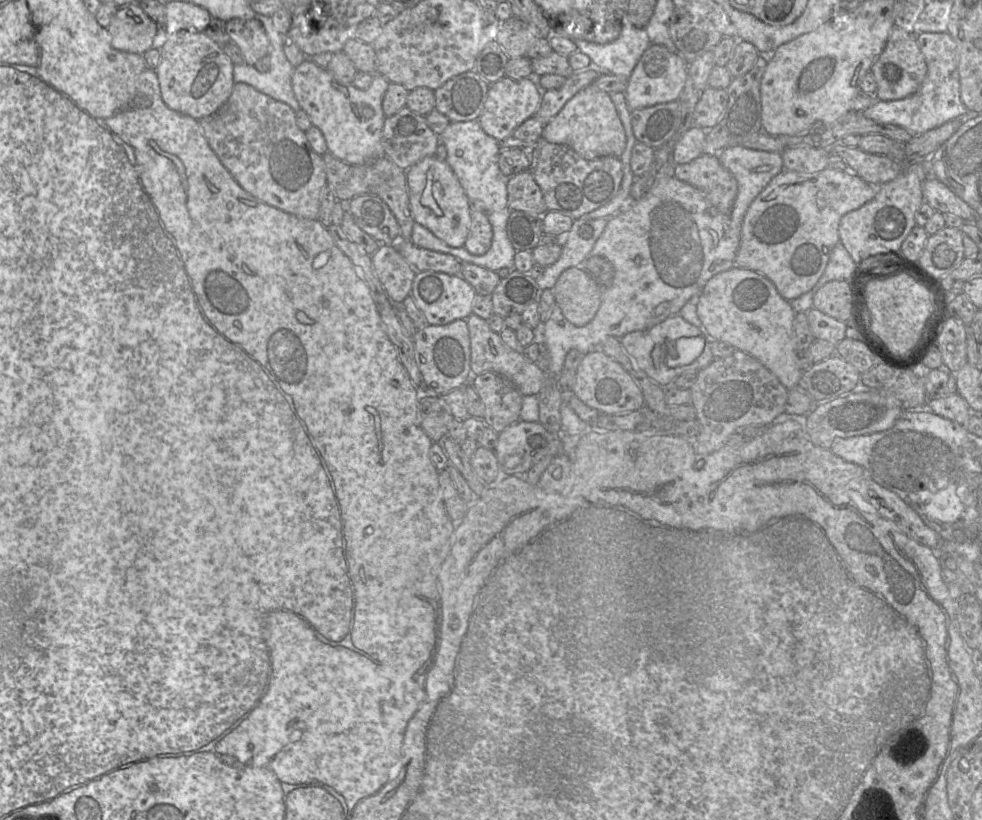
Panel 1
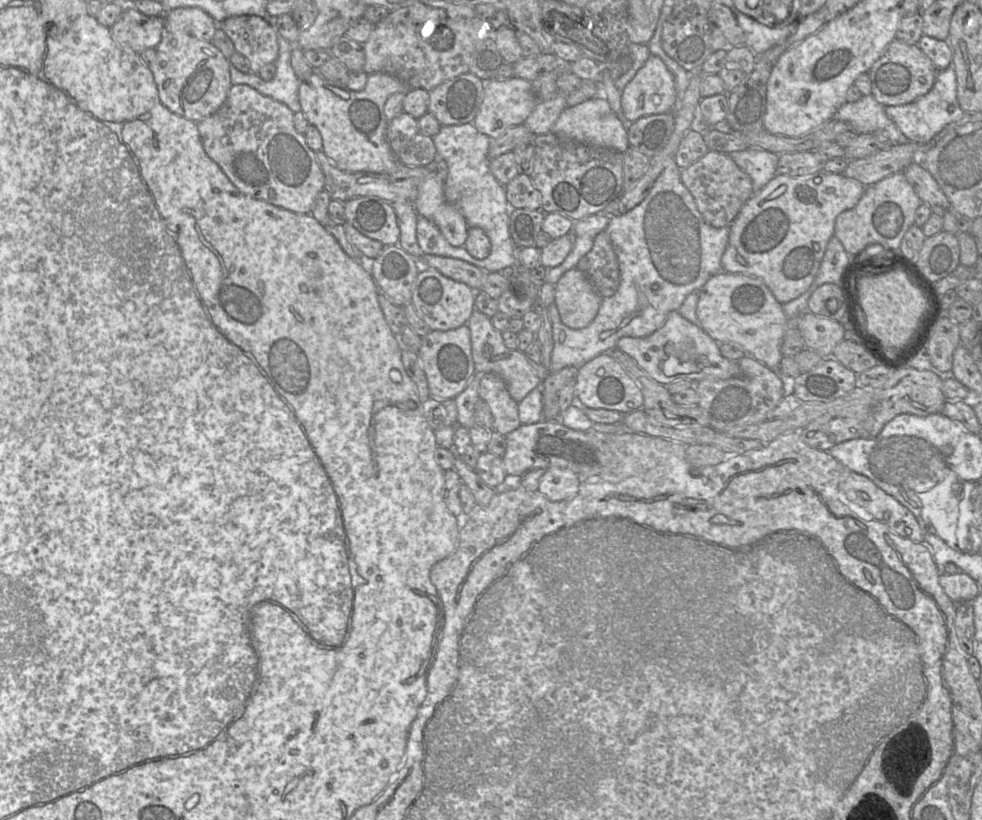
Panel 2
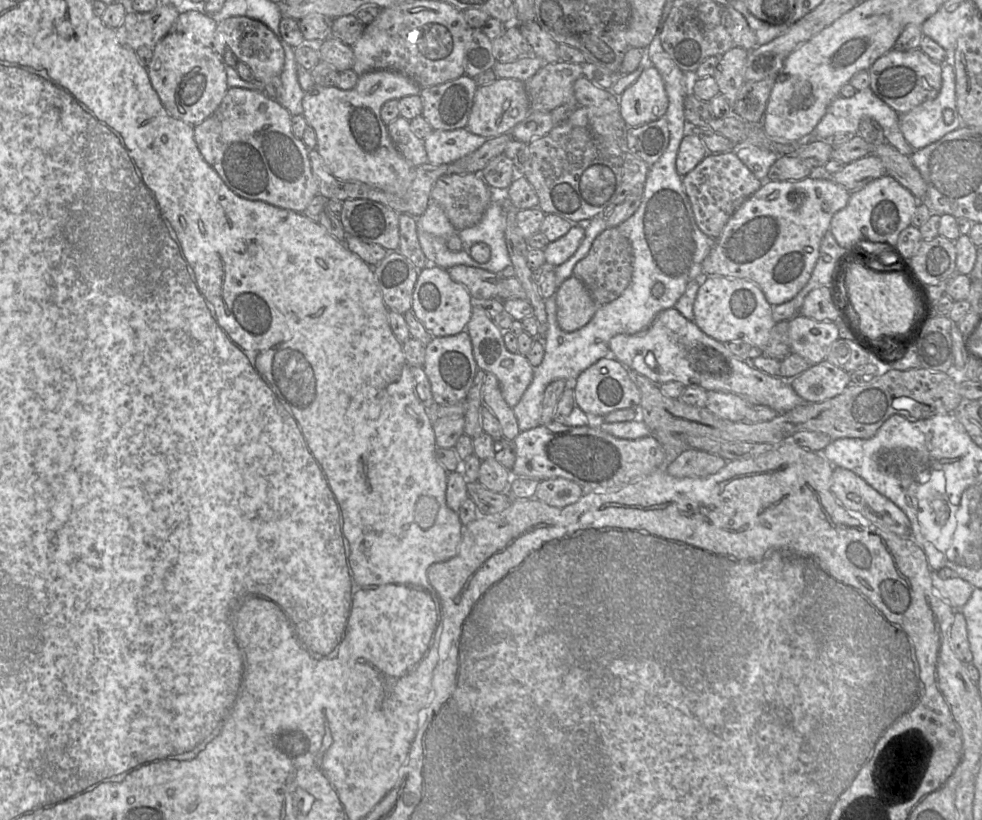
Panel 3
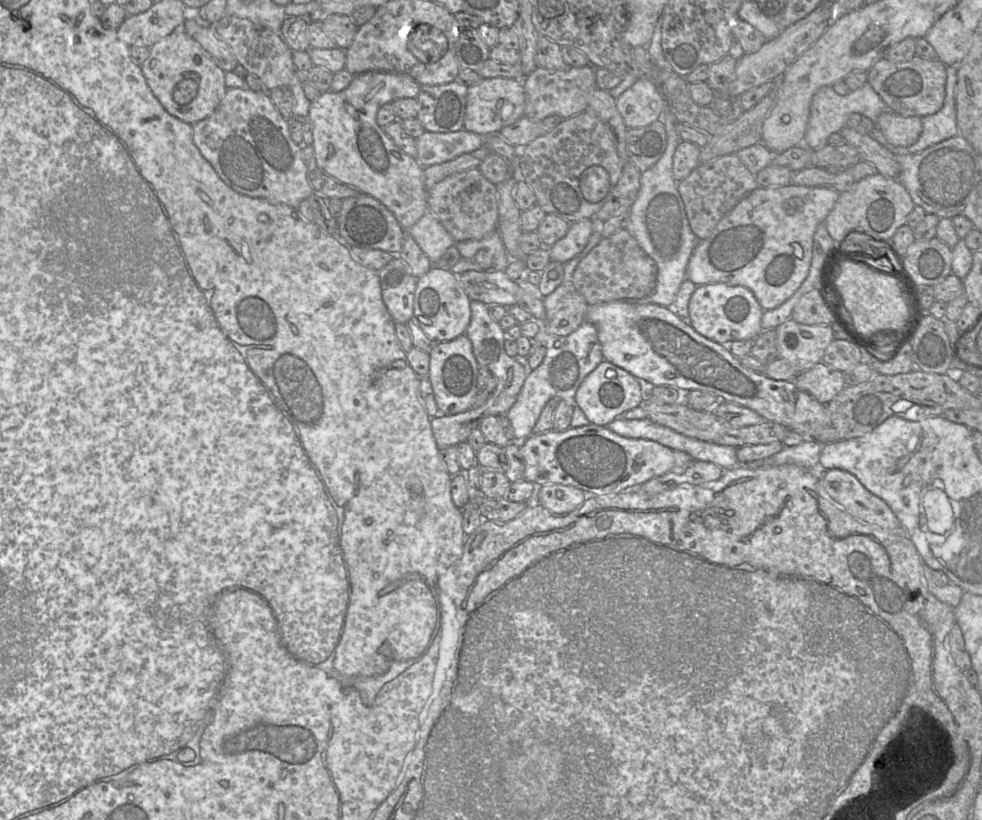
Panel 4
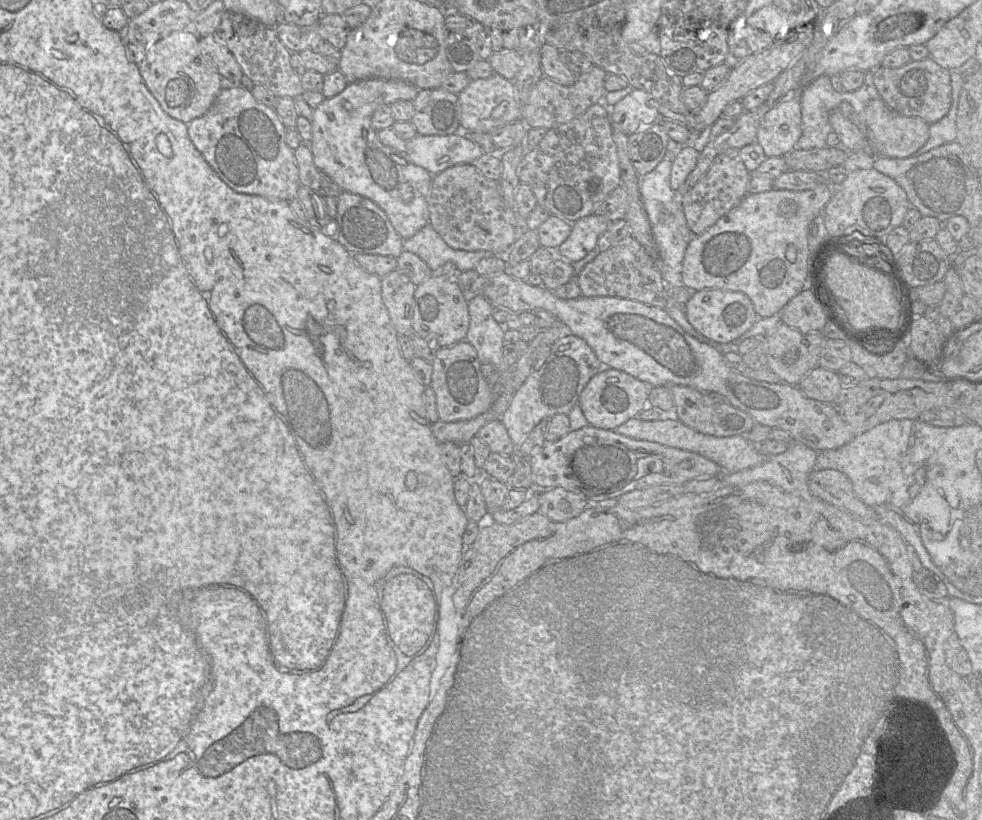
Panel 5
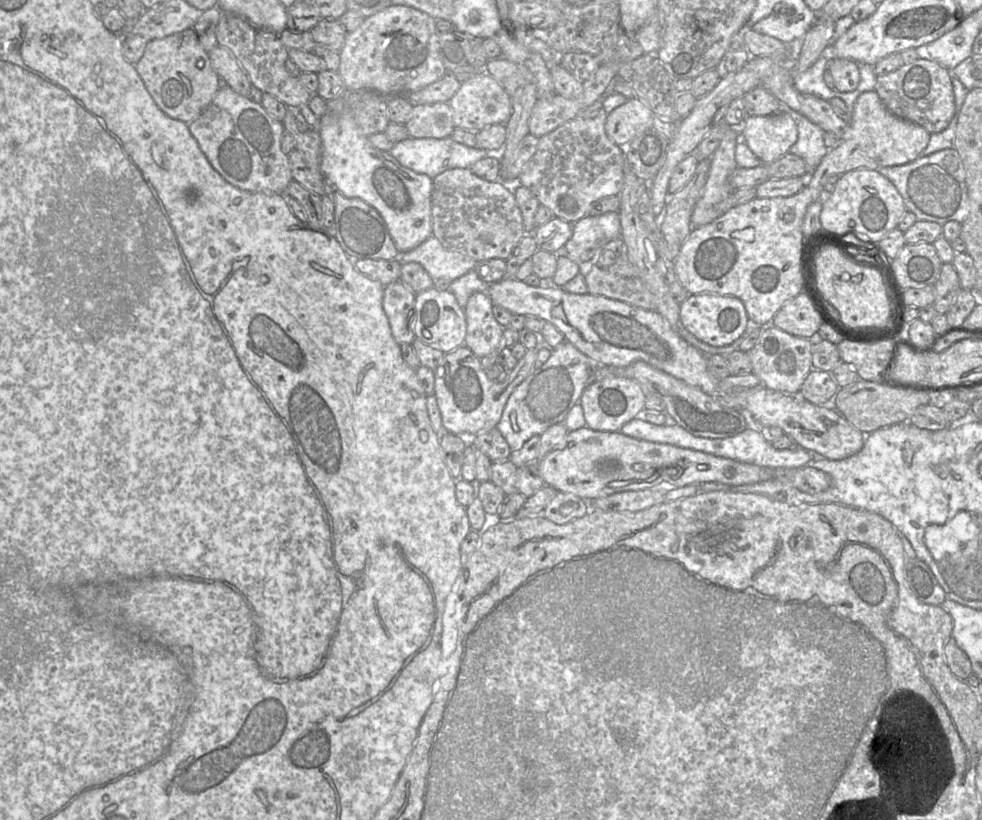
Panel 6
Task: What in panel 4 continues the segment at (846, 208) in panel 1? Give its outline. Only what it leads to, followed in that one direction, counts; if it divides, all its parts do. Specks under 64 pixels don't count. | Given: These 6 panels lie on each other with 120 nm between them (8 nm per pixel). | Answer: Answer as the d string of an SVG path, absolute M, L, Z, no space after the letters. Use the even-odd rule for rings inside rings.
M795 184L757 187L718 222L706 239L698 241L687 265L687 279L697 286L709 283L744 286L753 292L763 310L780 306L807 277L815 231L832 210L838 196L839 192L825 187Z

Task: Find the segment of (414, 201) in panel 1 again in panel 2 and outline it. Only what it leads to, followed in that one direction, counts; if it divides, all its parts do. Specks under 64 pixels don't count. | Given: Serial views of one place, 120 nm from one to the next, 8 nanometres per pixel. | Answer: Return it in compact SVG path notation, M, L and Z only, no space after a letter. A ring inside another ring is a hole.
M433 168L419 184L413 205L419 216L431 220L439 228L448 243L454 247L465 245L469 226L458 209L447 202L444 182Z

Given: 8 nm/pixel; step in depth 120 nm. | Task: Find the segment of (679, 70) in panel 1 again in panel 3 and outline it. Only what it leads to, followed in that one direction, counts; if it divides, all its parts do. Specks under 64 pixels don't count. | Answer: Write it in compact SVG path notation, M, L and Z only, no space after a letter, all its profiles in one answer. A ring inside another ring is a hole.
M645 64L639 78L619 96L621 116L629 128L665 117L668 97L657 69Z

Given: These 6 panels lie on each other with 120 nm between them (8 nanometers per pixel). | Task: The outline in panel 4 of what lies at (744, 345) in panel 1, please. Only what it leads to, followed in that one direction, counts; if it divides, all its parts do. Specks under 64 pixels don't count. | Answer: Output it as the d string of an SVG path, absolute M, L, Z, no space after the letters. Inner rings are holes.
M726 283L698 285L689 300L688 311L690 325L698 333L723 345L736 340L755 339L762 332L764 310L753 292L744 286Z

